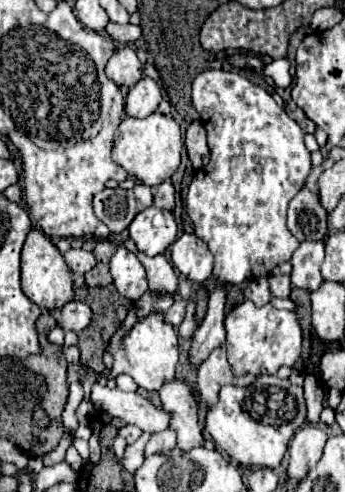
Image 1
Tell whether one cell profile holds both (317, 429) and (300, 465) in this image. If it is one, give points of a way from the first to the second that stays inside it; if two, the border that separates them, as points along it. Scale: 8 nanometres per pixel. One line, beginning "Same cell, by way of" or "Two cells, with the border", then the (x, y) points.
Same cell, by way of (304, 447)

